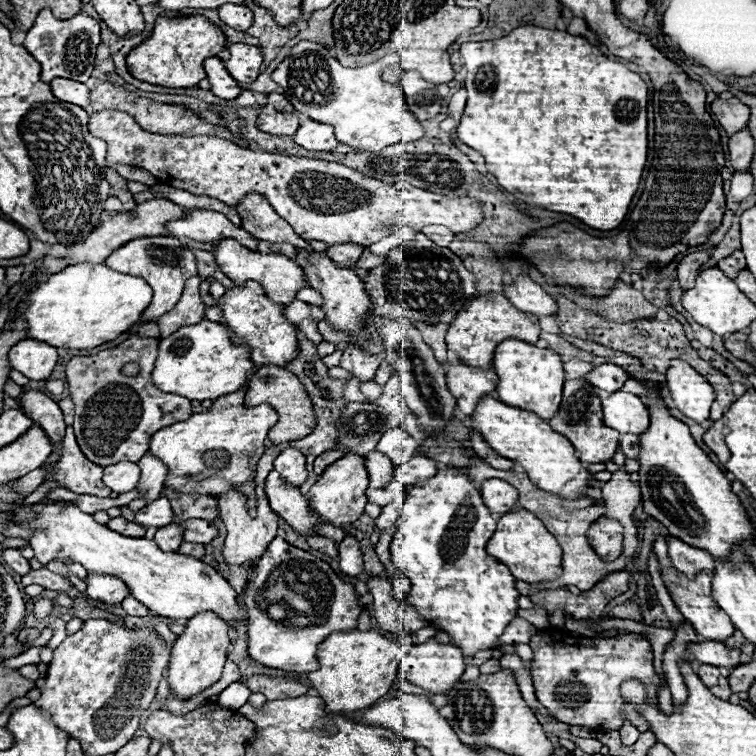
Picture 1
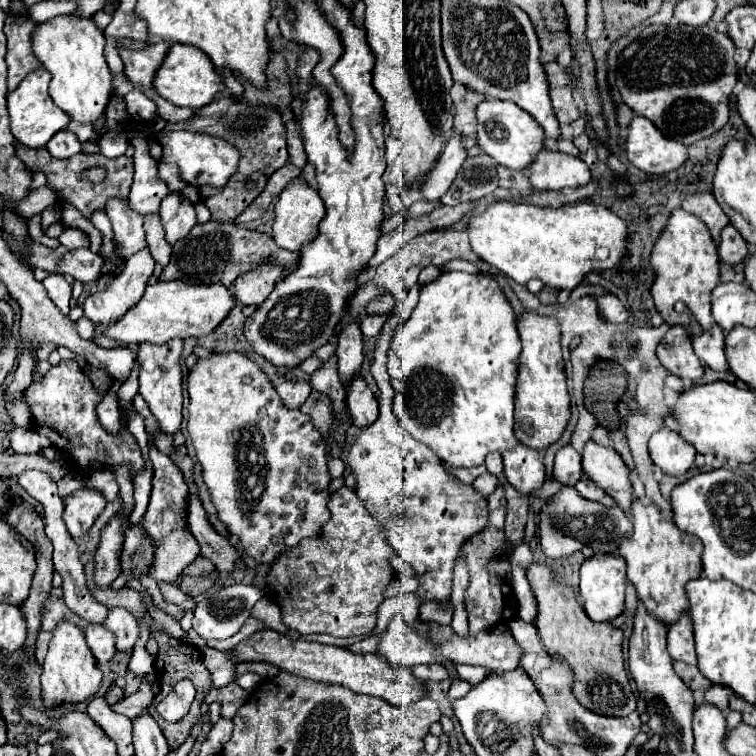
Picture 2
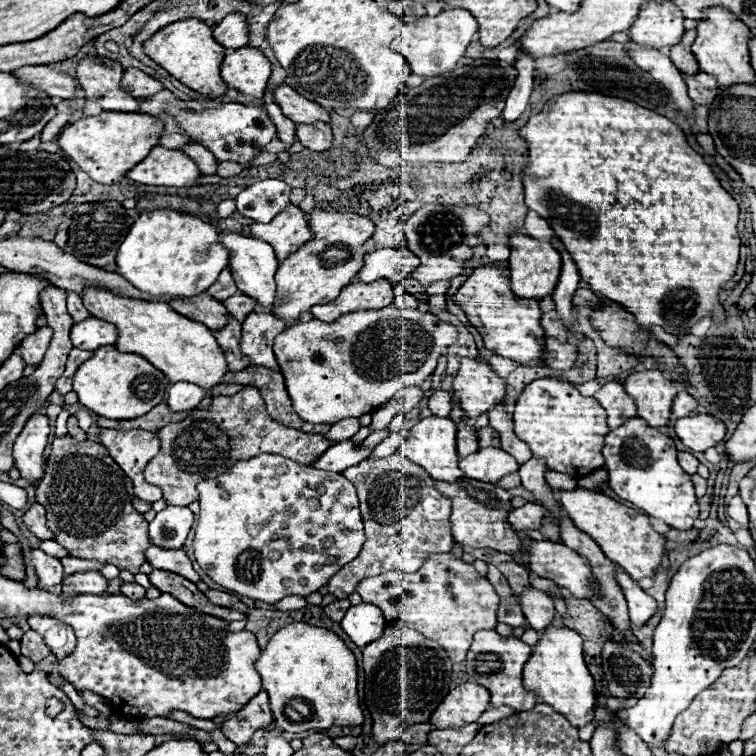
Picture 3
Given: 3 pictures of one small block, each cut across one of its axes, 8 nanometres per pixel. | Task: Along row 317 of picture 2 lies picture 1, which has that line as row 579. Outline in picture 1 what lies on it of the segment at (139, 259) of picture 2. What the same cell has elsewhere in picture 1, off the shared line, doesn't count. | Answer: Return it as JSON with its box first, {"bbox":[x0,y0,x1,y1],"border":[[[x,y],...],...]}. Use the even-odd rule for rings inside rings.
{"bbox":[86,572,130,604],"border":[[[88,572],[86,594],[96,602],[120,604],[130,592],[128,592],[128,586],[116,576],[100,576],[100,574]]]}

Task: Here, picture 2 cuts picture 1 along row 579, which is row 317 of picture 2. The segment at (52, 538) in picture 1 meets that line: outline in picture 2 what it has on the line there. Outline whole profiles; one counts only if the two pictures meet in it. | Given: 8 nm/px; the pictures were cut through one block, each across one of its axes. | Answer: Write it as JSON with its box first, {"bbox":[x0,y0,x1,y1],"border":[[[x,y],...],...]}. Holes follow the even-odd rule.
{"bbox":[94,282,234,346],"border":[[[158,282],[148,284],[144,290],[144,296],[114,324],[94,324],[94,332],[98,336],[112,338],[116,342],[122,342],[122,346],[132,344],[166,344],[172,338],[190,338],[190,336],[206,336],[210,334],[224,316],[232,310],[234,298],[228,288],[222,284],[210,284],[210,286],[198,286],[198,284],[184,284],[184,282]]]}

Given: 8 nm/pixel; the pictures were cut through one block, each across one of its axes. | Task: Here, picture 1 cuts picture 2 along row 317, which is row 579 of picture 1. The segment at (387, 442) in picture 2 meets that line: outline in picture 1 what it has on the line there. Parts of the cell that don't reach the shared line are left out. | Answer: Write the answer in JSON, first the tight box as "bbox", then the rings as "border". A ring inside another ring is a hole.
{"bbox":[388,574,410,598],"border":[[[402,574],[402,578],[398,578],[398,576],[388,576],[388,580],[392,582],[392,594],[396,596],[396,598],[402,598],[408,590],[410,590],[410,580]]]}

